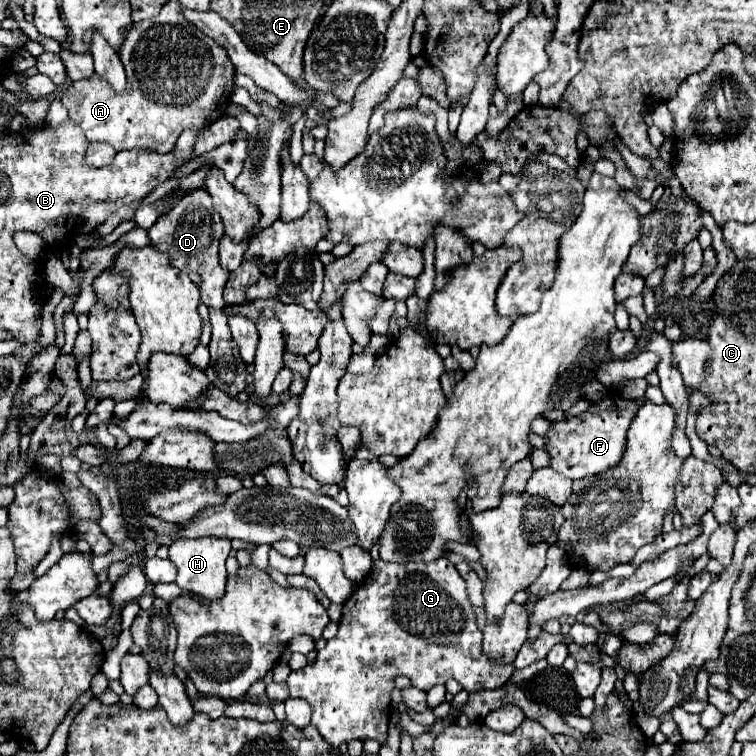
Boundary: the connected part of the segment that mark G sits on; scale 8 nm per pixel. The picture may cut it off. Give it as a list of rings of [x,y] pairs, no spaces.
[[[447,558],[439,562],[383,562],[377,560],[371,570],[371,584],[359,588],[347,604],[343,604],[343,616],[339,620],[339,632],[327,640],[327,646],[319,650],[313,664],[293,670],[287,678],[291,698],[303,698],[313,706],[311,722],[319,734],[331,744],[339,746],[351,740],[377,740],[385,742],[389,728],[391,690],[395,688],[395,676],[407,676],[415,688],[431,690],[437,684],[445,684],[449,678],[457,680],[463,690],[495,690],[503,686],[515,672],[513,664],[495,666],[481,652],[481,630],[477,628],[475,612],[467,598],[465,582],[455,566]]]

